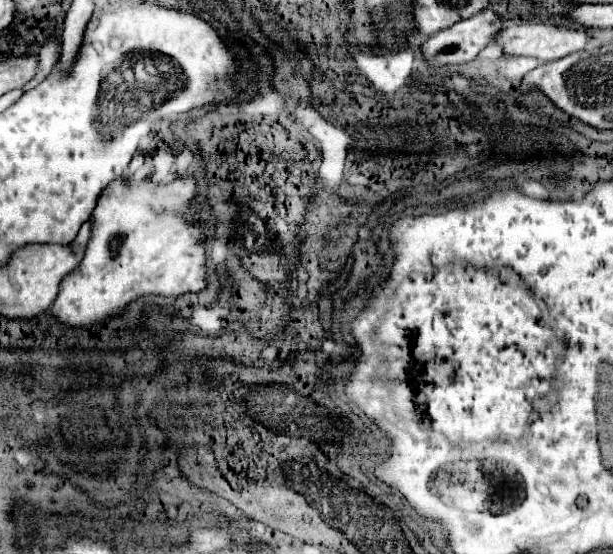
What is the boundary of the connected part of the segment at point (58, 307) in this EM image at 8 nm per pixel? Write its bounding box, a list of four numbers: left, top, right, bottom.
[51,179,207,327]

